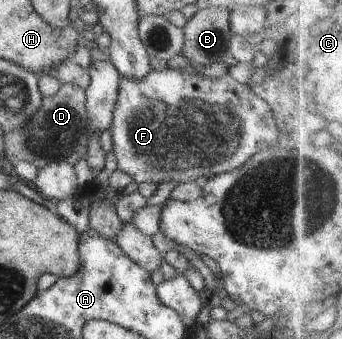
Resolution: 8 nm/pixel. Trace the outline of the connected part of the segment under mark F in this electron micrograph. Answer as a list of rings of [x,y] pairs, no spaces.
[[[164,67],[160,71],[150,70],[146,76],[142,79],[126,78],[126,76],[120,76],[120,88],[118,88],[118,94],[116,96],[116,104],[114,104],[114,112],[112,112],[111,122],[111,135],[113,141],[113,151],[117,156],[117,168],[120,168],[122,172],[126,172],[132,180],[142,184],[143,182],[150,183],[154,188],[167,189],[177,184],[187,183],[203,178],[207,181],[209,178],[214,178],[219,174],[225,172],[232,172],[240,166],[244,166],[253,154],[260,152],[260,150],[266,150],[277,146],[278,137],[280,137],[281,130],[278,123],[272,114],[272,109],[267,102],[264,102],[259,96],[256,96],[248,85],[236,82],[230,73],[225,76],[218,77],[217,80],[207,75],[200,76],[200,74],[192,74],[192,72],[183,72],[182,70],[174,70],[169,67]]]

